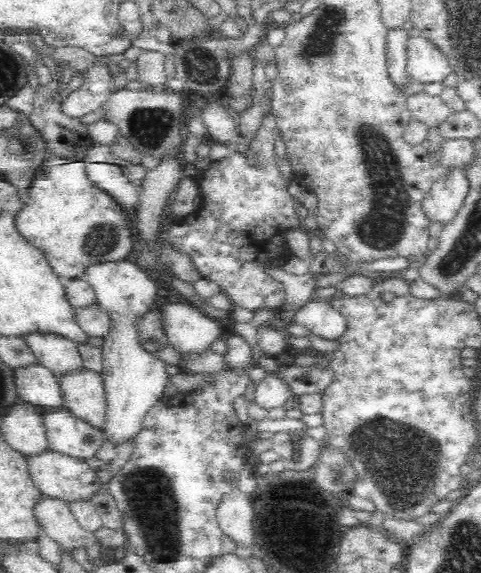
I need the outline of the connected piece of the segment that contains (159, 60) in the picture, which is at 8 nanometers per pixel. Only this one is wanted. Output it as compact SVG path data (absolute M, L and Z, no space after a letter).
M141 50L134 61L137 67L137 78L130 87L139 89L165 88L167 72L165 72L166 56L160 51Z

